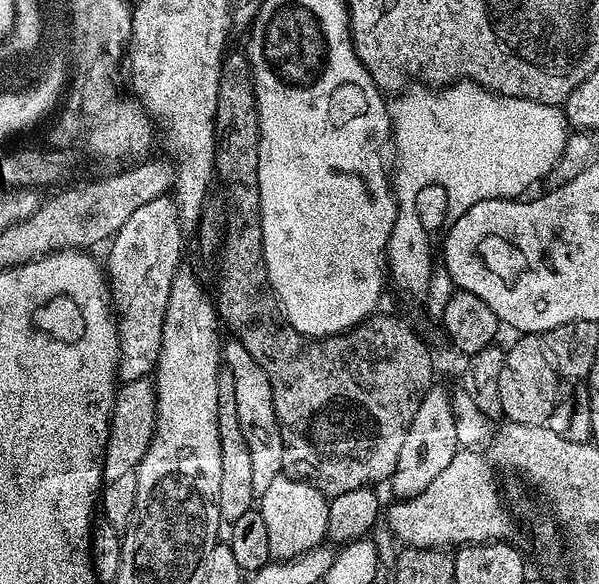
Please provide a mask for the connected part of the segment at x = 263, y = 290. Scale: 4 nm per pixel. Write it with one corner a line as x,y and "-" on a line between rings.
230,50
221,60
221,76
219,77
219,93
217,94
217,152
213,158
215,168
215,179
218,184
225,186
225,207
223,206
225,229
219,254
221,260
217,263
217,295
215,293
215,306
222,324
229,326
229,335
239,340
243,349
263,365
263,373
267,373
267,381
271,381
271,393
275,401
275,417
279,421
279,433
283,437
283,465
284,474
291,479
301,479
304,483
309,483
316,491
321,492
326,497
351,493
353,489
360,487
373,487
390,478
393,470
399,461
399,449
403,449
403,437
407,437
407,429
423,401
423,397
428,393
429,388
434,386
433,379
433,359
429,356
429,347
408,327
405,323
400,323
397,319
392,319
389,315
374,313
368,319
364,319
357,327
344,331
341,335
329,335
325,339
307,339
300,335
294,327
285,322
279,304
273,294
272,287
269,286
267,269
265,268
265,258
261,248
261,206
259,205
259,125
257,124
257,102
253,92
253,74
249,71
249,62
244,50

